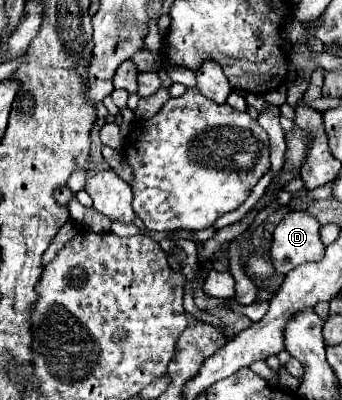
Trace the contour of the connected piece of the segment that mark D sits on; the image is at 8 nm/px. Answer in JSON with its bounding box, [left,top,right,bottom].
[270,211,324,275]

